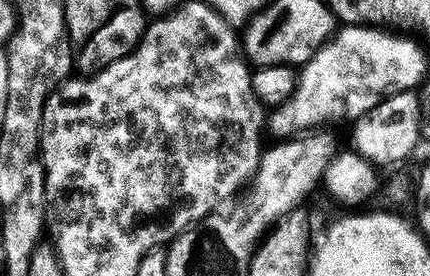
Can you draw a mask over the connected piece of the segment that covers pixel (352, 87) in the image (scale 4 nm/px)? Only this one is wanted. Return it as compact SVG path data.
M345 25L344 27L338 28L332 40L322 45L318 53L308 62L306 65L300 66L299 76L297 79L297 89L293 92L292 96L288 98L281 106L274 108L267 117L267 129L271 134L274 133L274 138L277 139L288 139L296 134L306 132L310 129L315 129L324 126L325 121L337 121L340 117L345 117L350 113L350 118L356 119L362 117L367 111L371 111L371 107L375 107L384 97L390 97L396 93L408 92L409 88L413 85L413 41L409 35L398 35L393 31L386 31L381 27L370 27L368 25Z

